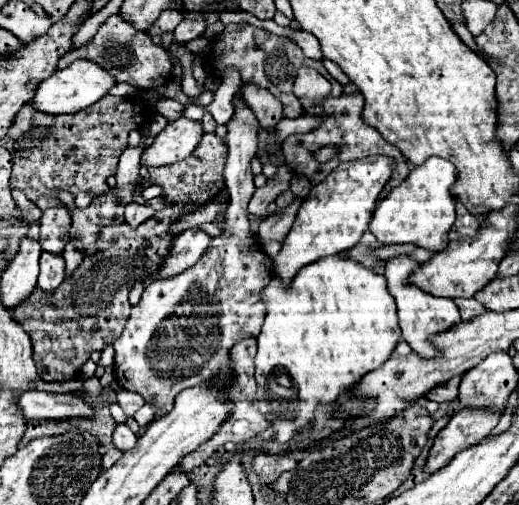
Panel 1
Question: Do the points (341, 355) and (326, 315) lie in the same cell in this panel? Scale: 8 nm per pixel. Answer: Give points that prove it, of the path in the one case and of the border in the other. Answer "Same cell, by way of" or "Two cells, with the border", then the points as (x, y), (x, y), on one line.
Same cell, by way of (338, 335)

